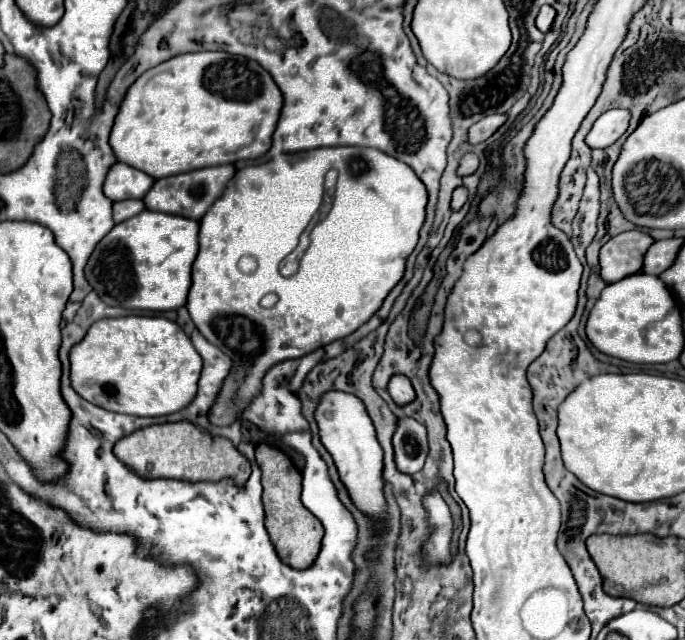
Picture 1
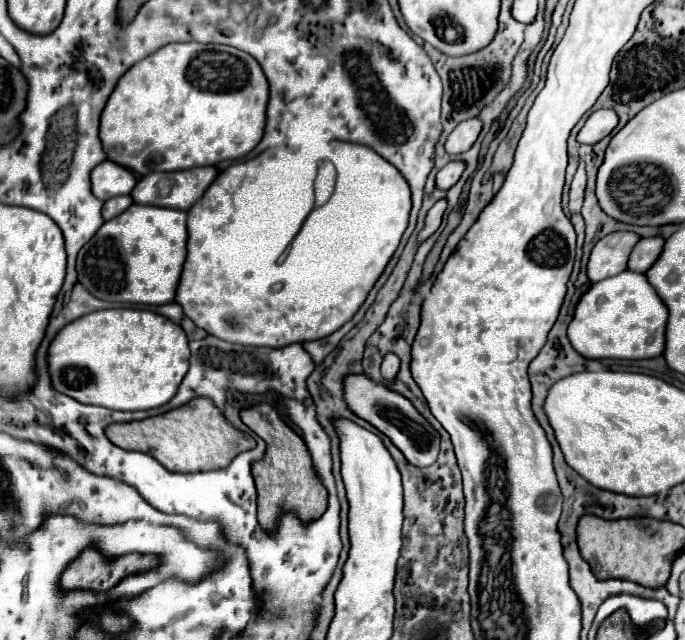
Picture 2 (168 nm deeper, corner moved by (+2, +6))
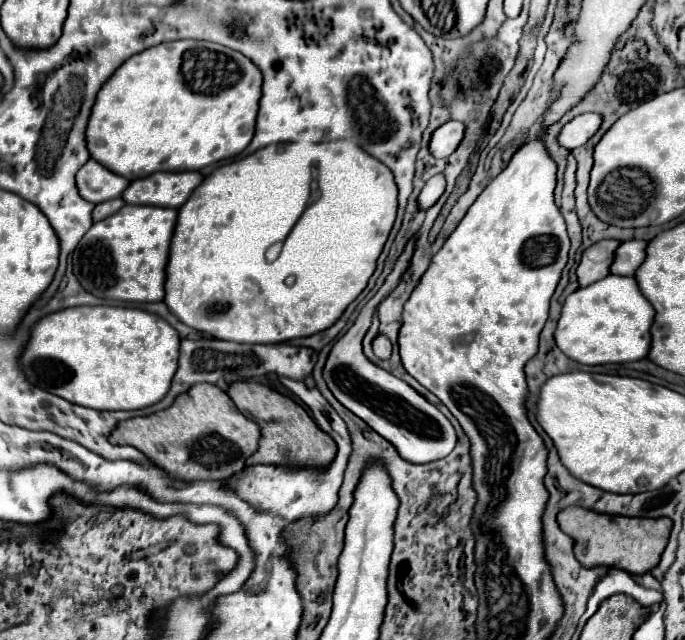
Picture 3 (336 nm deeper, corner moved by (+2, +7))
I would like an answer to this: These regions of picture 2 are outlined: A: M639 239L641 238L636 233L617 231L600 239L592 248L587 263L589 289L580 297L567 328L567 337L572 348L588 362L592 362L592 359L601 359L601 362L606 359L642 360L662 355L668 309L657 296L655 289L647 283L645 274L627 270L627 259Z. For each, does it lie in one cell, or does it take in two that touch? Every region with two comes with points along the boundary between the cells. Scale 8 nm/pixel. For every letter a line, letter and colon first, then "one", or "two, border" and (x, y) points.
A: two, border (627, 270), (622, 270), (612, 276), (602, 278), (590, 285)

